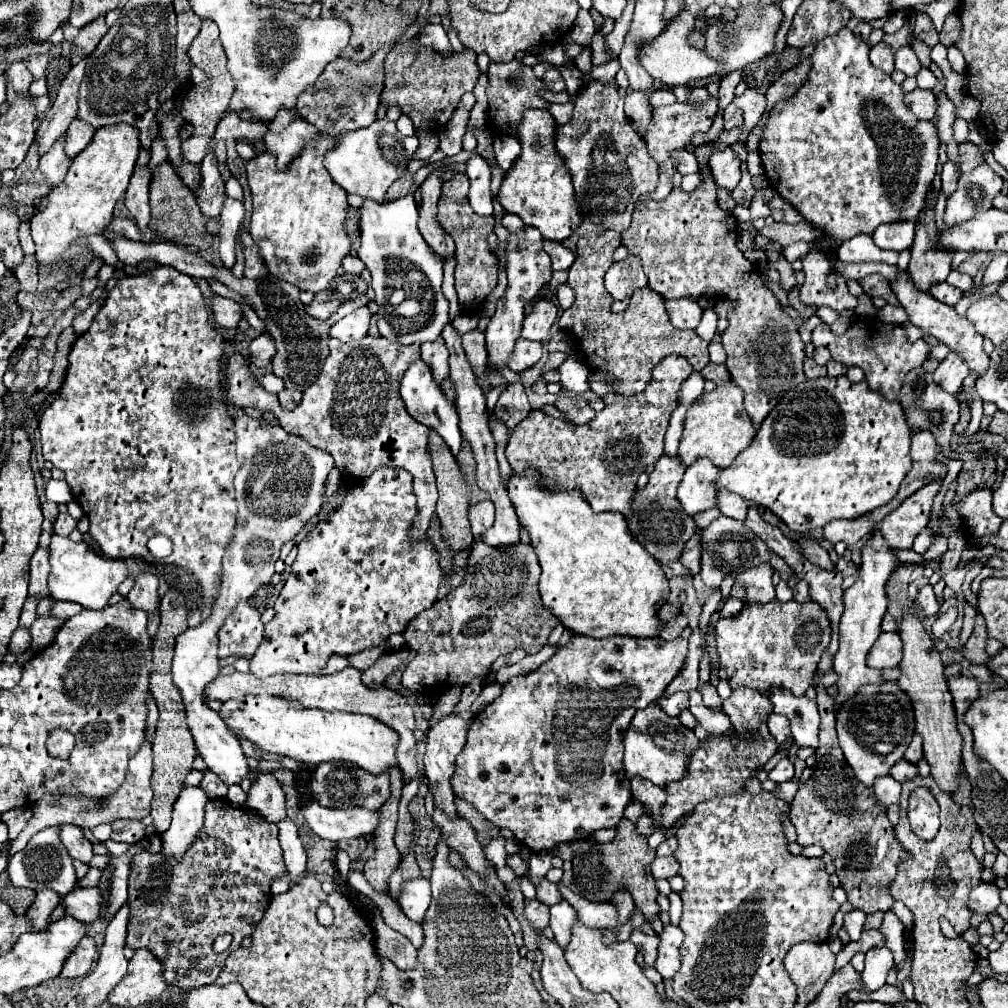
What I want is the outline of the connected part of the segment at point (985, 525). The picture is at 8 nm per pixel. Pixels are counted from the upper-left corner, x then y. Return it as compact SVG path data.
M990 488L970 492L960 504L956 504L956 510L964 520L968 536L972 536L974 540L978 540L984 534L994 534L1002 524L1002 520L992 512Z

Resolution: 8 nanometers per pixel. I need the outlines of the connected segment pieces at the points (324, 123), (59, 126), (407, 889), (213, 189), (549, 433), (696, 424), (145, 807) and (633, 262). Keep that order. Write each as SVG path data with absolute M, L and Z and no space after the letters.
M414 22L400 38L396 38L392 44L380 48L372 58L368 58L360 64L352 62L350 58L336 58L334 62L330 62L326 66L324 74L320 74L320 78L316 80L316 84L310 86L304 94L300 94L298 114L306 122L314 124L322 136L336 136L342 132L370 126L376 120L376 108L380 104L380 94L384 90L382 88L384 86L384 58L396 44L406 42L408 38L416 36L418 32L420 32L420 24Z
M82 60L80 64L70 68L70 72L66 74L66 78L62 80L62 84L58 88L58 96L56 96L52 108L46 112L46 118L40 122L40 128L34 138L34 142L38 144L40 156L52 148L56 138L60 138L60 134L64 134L68 124L76 118L76 108L78 108L76 96L78 96L80 80L84 76L84 64L86 64L86 60Z
M418 878L404 884L400 896L400 908L412 922L418 924L424 922L424 914L430 902L432 902L432 894L430 894L430 882L426 878Z
M208 152L208 156L200 162L200 170L202 170L202 192L198 198L198 206L206 216L214 218L216 214L220 214L224 198L226 198L224 180L218 172L214 154Z
M670 354L660 362L652 374L652 382L646 386L644 392L634 396L620 396L620 394L606 394L604 396L604 410L596 414L596 418L584 426L570 424L560 418L550 418L542 410L532 410L524 422L516 426L508 440L506 458L518 474L524 472L528 466L536 466L540 474L546 478L546 484L558 490L574 490L580 488L586 502L592 506L594 512L620 512L624 516L632 516L632 498L636 492L638 476L658 458L664 454L664 434L668 428L668 420L672 410L678 404L678 390L680 384L692 374L692 366L678 354Z
M726 382L716 386L712 392L704 392L686 412L686 422L684 422L684 432L680 438L680 448L678 448L678 458L682 460L684 466L690 466L696 458L710 458L718 468L728 468L734 458L750 446L750 442L756 436L756 428L752 426L742 398L744 394L738 390L734 382Z
M146 732L146 740L144 746L130 758L128 762L128 774L124 784L120 786L120 790L116 790L110 796L92 796L92 798L84 798L84 794L80 796L70 796L70 794L48 794L44 798L40 798L40 802L34 802L34 816L30 818L28 826L18 834L16 840L12 840L12 848L10 854L22 850L28 842L28 838L32 838L36 832L56 826L60 822L66 824L76 824L82 828L94 828L98 824L110 824L114 820L120 818L144 818L150 814L150 802L152 802L152 788L150 788L150 776L152 776L152 740Z
M630 254L624 260L614 262L604 276L604 286L614 300L622 300L626 296L632 296L634 290L644 288L646 274L642 270L640 258Z

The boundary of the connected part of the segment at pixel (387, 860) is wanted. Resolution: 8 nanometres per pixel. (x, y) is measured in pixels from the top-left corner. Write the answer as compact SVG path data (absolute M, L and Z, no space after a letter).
M392 768L392 772L390 772L392 796L378 810L380 812L380 824L378 824L376 832L372 834L376 840L376 854L364 864L364 870L362 870L368 884L380 894L386 894L388 880L390 880L392 872L396 870L396 866L400 864L400 852L394 846L392 838L394 838L394 830L396 830L398 804L402 798L402 788L404 788L404 780L400 774L400 768Z

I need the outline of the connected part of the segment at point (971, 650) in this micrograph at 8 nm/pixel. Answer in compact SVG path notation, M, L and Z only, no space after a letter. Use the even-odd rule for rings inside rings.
M980 614L974 616L974 632L970 634L968 642L962 648L962 656L970 664L986 664L988 654L986 654L986 624Z

